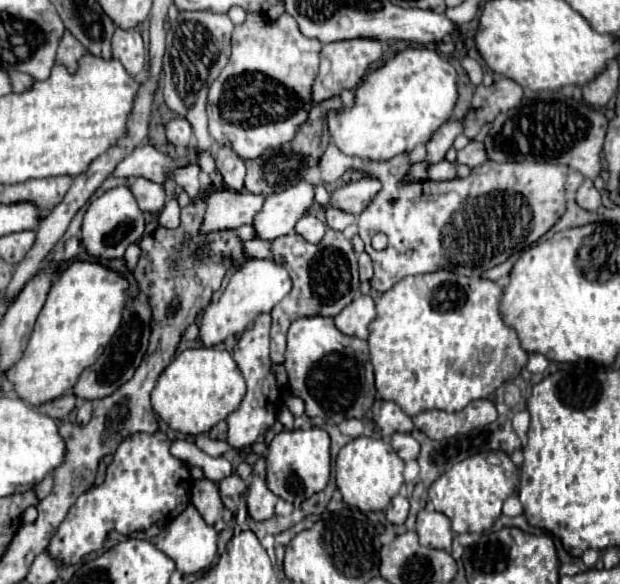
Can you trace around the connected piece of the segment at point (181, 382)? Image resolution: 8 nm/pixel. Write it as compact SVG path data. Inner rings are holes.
M196 347L176 355L162 371L152 391L152 408L170 429L186 435L200 435L208 433L218 421L238 409L244 393L244 377L224 347Z

